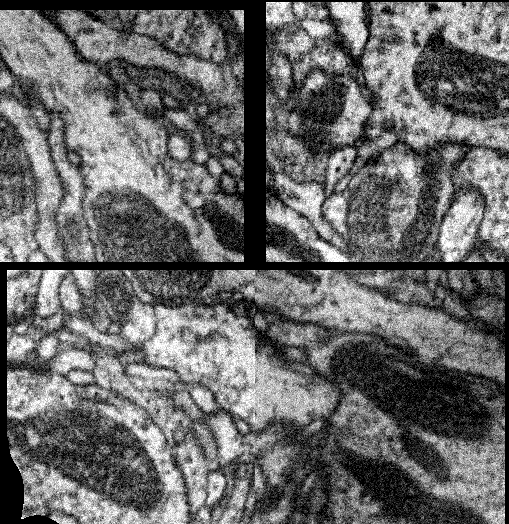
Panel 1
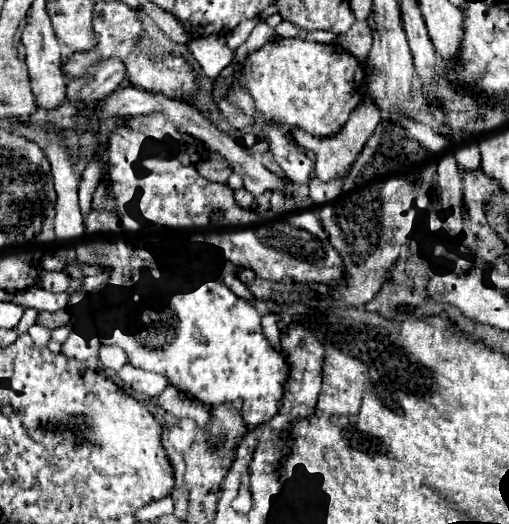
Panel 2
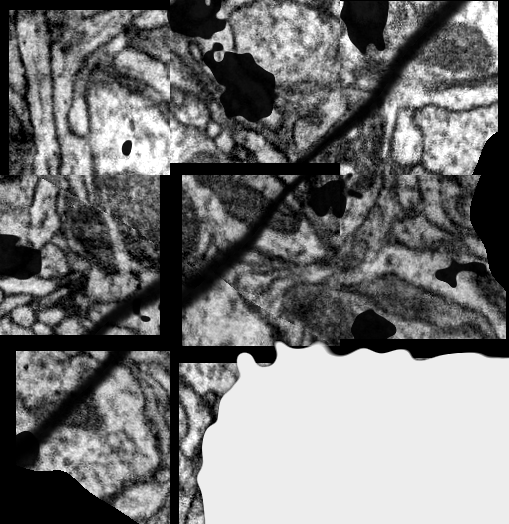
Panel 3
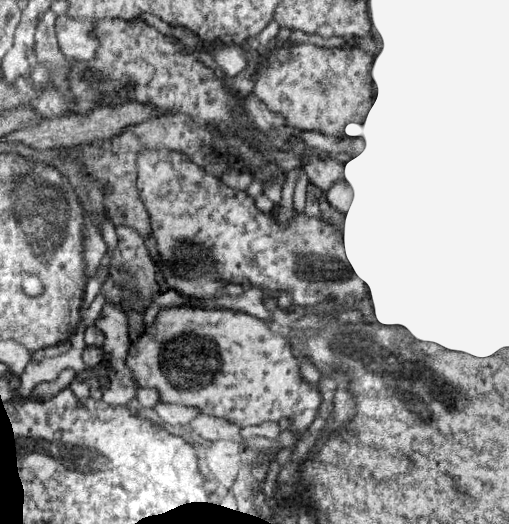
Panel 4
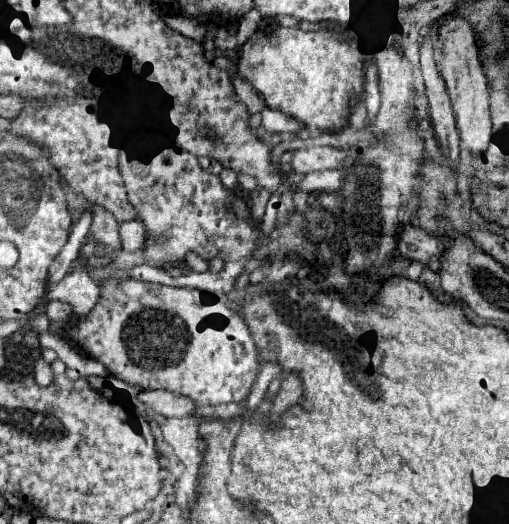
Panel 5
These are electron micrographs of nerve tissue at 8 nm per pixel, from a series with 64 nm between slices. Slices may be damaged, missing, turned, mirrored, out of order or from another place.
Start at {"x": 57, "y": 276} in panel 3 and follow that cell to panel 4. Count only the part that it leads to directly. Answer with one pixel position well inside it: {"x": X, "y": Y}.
{"x": 94, "y": 337}

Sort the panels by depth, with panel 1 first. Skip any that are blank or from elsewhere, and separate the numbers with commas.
1, 3, 2, 4, 5

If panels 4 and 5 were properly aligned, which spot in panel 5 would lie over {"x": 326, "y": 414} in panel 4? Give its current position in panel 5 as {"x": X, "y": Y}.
{"x": 289, "y": 399}

